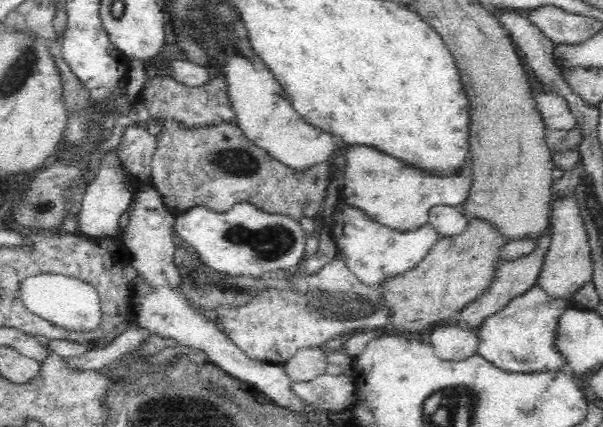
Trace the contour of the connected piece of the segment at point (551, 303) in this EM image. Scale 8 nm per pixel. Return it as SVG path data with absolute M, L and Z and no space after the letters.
M537 284L523 295L514 297L501 311L486 317L477 328L477 354L488 359L495 367L508 372L531 373L555 371L566 364L555 347L556 327L564 311L573 304L567 299L547 295Z

